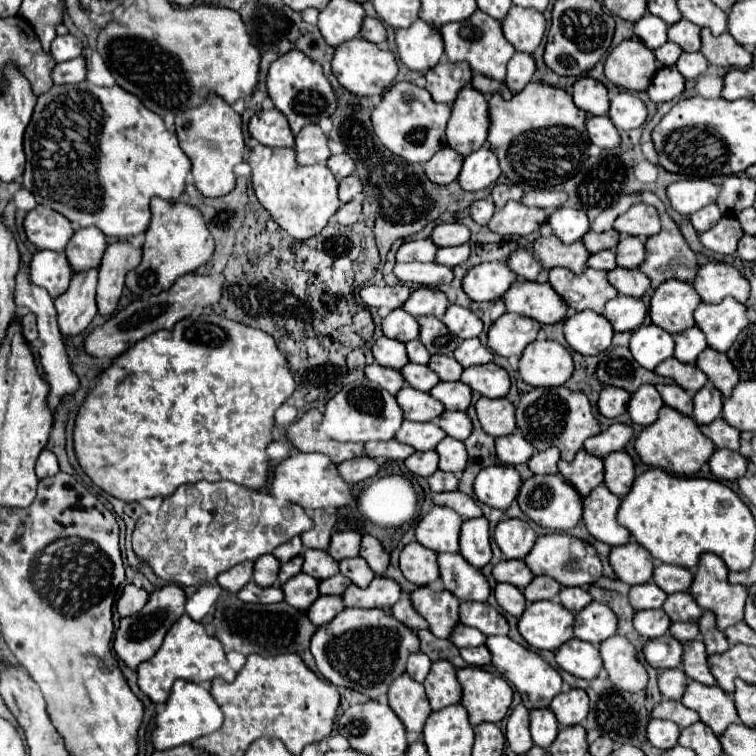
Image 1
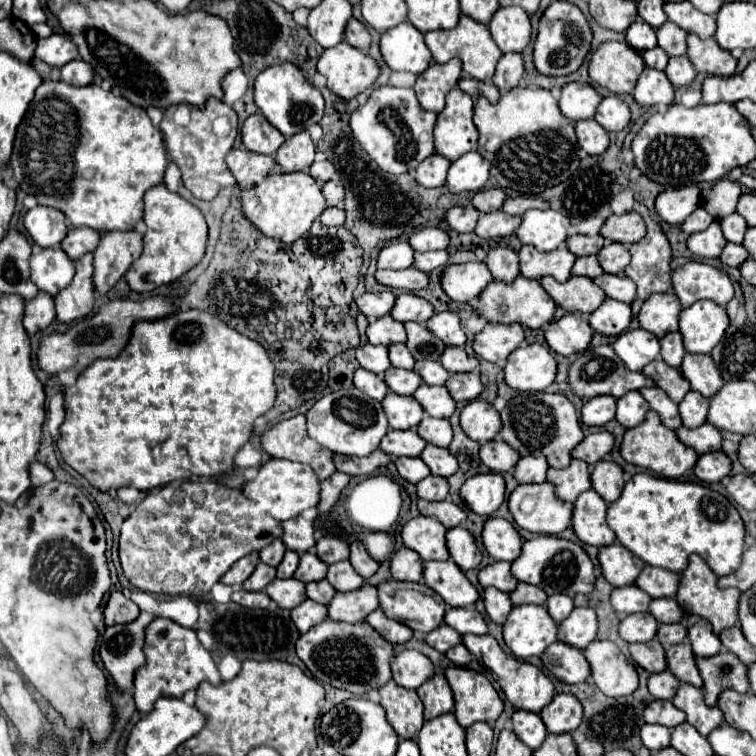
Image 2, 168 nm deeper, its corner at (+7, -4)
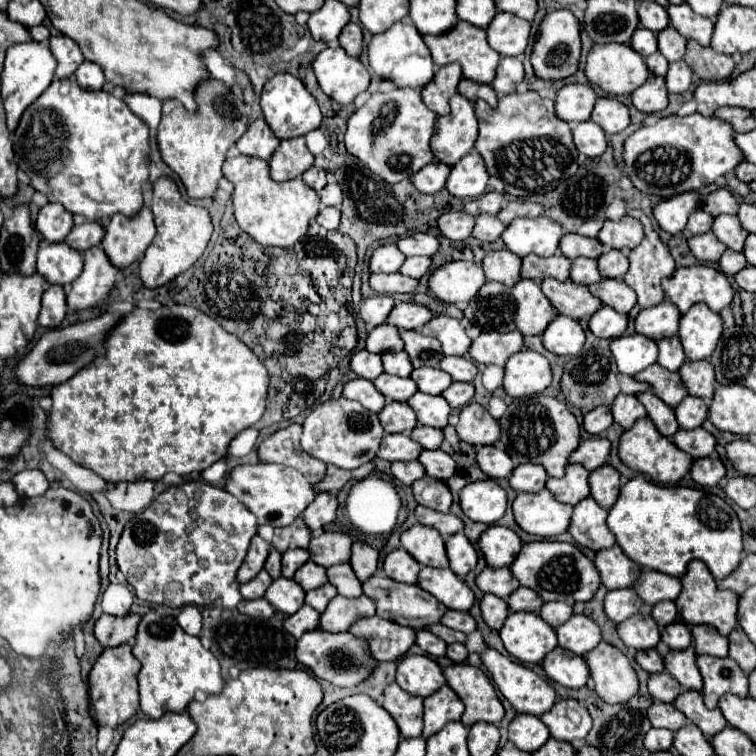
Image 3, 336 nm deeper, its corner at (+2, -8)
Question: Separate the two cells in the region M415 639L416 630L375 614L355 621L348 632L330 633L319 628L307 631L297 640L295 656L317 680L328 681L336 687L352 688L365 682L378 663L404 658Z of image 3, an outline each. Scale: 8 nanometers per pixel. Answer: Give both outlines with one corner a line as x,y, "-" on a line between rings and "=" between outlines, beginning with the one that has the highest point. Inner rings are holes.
377,614
355,621
348,632
367,643
370,657
378,663
401,660
416,639
416,630
=
319,628
307,631
297,640
295,656
314,678
341,688
352,688
365,682
378,664
370,657
365,641
349,632
330,633

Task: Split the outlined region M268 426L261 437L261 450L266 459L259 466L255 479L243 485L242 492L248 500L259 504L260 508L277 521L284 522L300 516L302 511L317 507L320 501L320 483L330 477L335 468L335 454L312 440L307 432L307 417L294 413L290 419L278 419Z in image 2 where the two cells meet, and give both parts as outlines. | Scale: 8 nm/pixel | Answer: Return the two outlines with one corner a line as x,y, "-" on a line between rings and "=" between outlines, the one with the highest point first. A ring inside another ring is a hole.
294,413
290,419
278,419
261,437
261,450
268,458
288,459
310,465
322,482
335,468
335,454
312,440
307,432
307,417
=
266,458
259,466
256,478
246,482
242,492
248,500
259,504
271,517
284,522
300,516
302,511
308,508
317,507
320,501
320,483
318,475
308,464
288,459

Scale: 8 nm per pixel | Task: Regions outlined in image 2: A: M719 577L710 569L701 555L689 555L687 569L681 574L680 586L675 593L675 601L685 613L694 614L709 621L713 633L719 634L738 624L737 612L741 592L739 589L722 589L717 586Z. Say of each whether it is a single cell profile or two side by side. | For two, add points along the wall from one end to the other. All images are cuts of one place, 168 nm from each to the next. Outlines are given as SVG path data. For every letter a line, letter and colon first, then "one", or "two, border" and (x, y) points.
A: one

